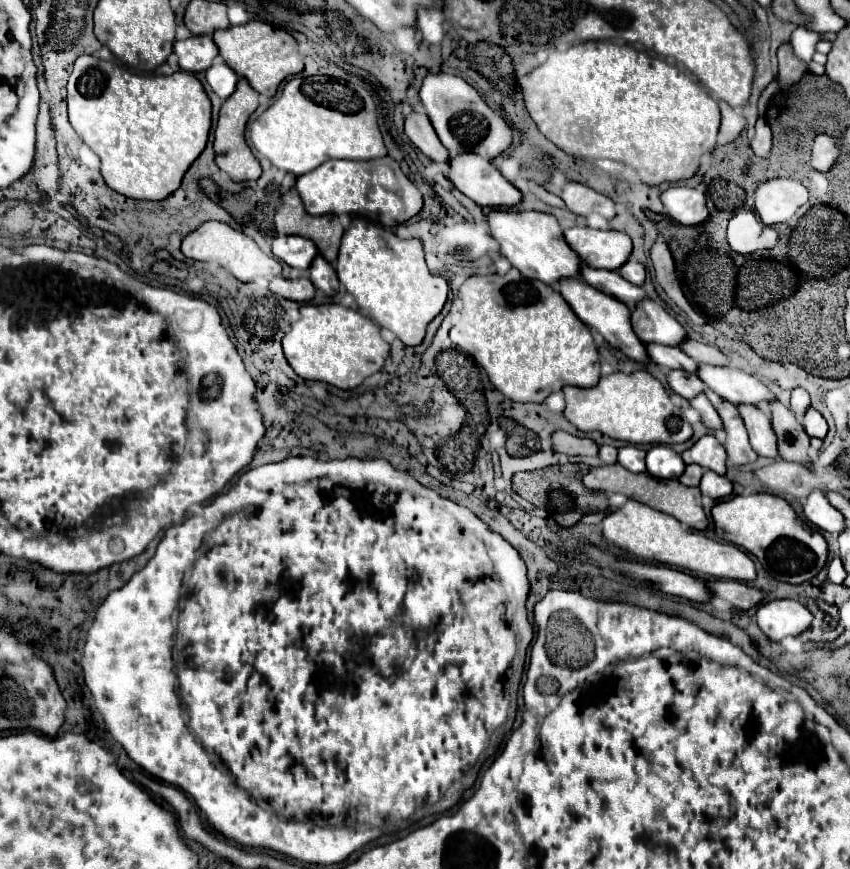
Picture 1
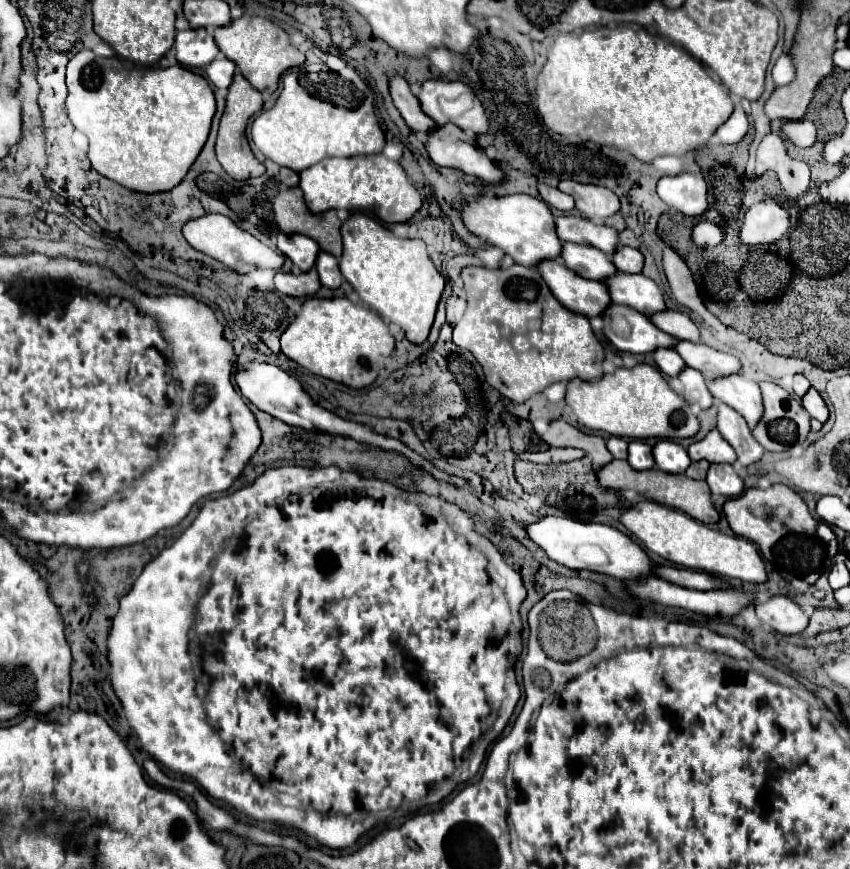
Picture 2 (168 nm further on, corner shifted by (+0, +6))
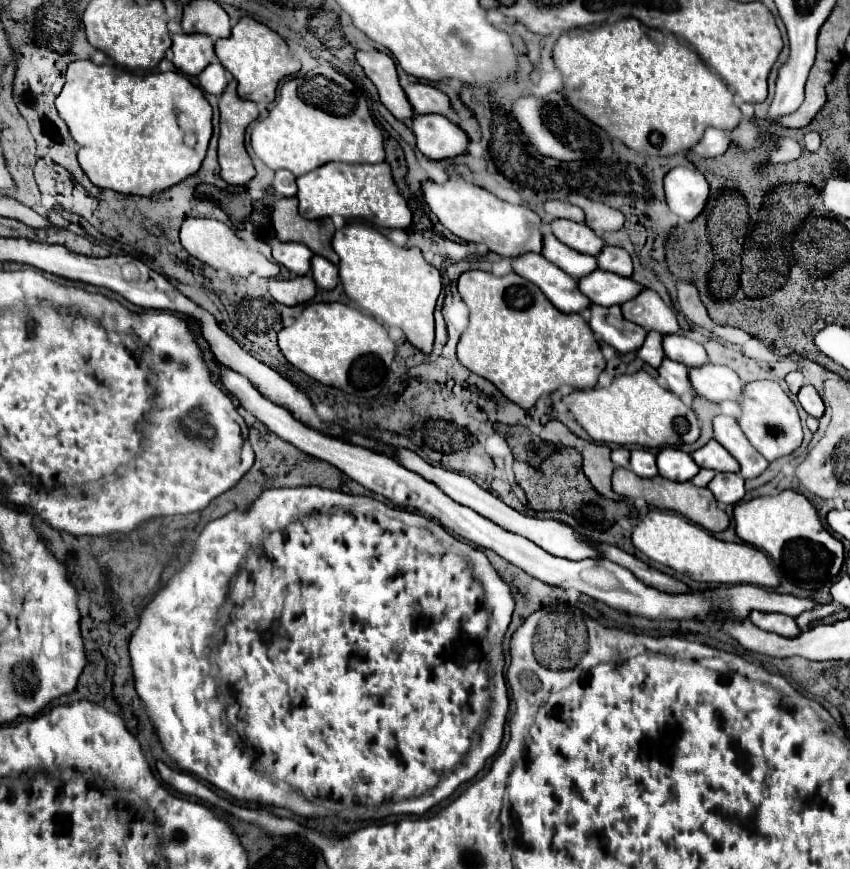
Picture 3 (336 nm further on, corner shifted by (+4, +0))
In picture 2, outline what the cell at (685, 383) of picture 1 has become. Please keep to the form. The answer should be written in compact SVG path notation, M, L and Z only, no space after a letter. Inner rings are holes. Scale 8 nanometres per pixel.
M657 348L653 352L653 358L655 358L659 370L667 376L677 376L685 366L683 358L679 358L679 354L675 354L675 350L671 350L671 348Z

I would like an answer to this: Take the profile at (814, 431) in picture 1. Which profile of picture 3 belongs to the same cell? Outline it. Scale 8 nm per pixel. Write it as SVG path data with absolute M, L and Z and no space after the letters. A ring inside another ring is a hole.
M803 386L801 390L799 390L799 394L797 394L797 398L799 398L799 404L803 406L803 410L809 414L809 416L813 416L813 418L821 418L823 416L823 400L821 400L821 396L817 394L817 390L813 388L813 386Z

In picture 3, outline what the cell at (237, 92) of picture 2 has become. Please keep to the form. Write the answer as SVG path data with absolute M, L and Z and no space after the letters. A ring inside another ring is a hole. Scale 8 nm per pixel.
M231 80L225 88L225 92L219 98L219 112L221 112L221 136L219 136L219 164L221 164L221 178L227 184L239 186L239 184L247 184L253 176L255 176L255 168L253 162L245 150L243 138L245 138L245 128L257 118L257 104L255 102L247 102L243 98L237 96L237 84L235 80Z

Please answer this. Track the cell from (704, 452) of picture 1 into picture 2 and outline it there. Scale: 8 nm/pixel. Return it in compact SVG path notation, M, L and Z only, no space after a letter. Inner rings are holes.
M711 430L703 440L695 442L689 446L689 456L697 460L707 460L707 462L717 462L717 464L733 464L737 460L735 450L725 442L725 438L717 432Z

